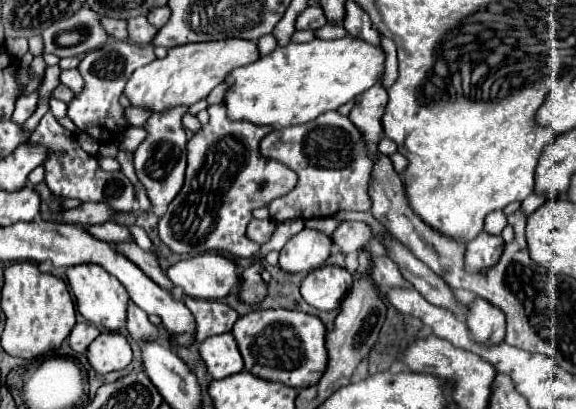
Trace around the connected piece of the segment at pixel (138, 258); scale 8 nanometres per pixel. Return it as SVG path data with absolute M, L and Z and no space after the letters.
M115 243L111 245L115 251L119 251L121 255L125 255L129 261L133 261L143 273L147 273L147 277L151 281L155 281L159 287L167 289L167 291L173 291L175 287L171 285L169 277L165 275L165 271L161 269L159 265L159 259L155 257L153 251L143 251L141 247L137 247L135 243Z

